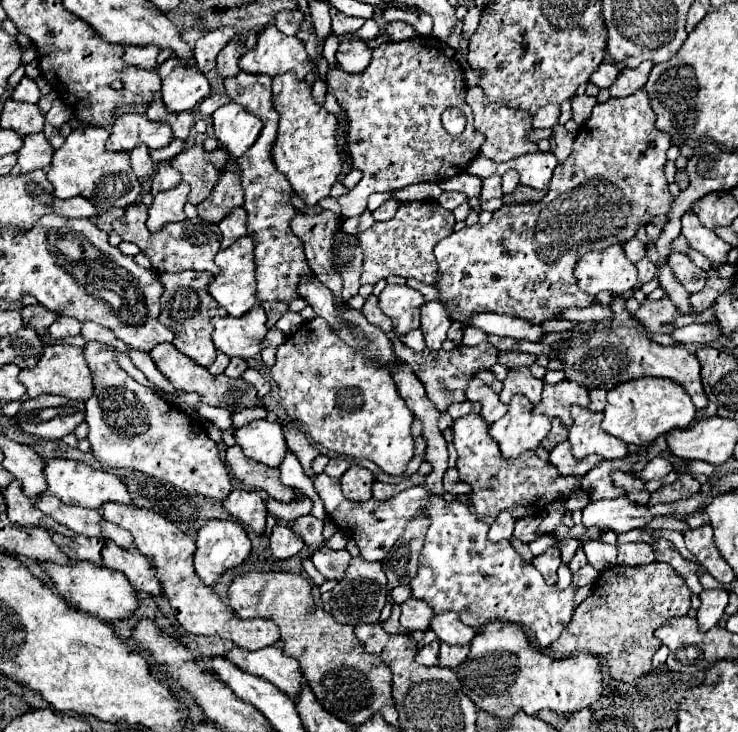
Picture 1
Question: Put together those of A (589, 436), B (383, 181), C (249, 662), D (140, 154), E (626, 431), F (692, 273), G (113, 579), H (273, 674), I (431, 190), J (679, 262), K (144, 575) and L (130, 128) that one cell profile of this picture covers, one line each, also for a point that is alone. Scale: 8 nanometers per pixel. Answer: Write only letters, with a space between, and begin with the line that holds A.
A
B
C H
D
E
F J
G
I
K
L

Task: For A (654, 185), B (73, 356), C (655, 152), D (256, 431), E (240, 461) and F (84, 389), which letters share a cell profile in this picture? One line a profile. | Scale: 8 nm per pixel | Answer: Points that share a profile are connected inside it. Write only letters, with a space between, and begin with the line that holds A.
A C
B F
D
E

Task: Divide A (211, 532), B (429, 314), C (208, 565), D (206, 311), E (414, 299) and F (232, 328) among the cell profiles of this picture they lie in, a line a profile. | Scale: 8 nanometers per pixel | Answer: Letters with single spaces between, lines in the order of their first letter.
A C
B
D
E
F

